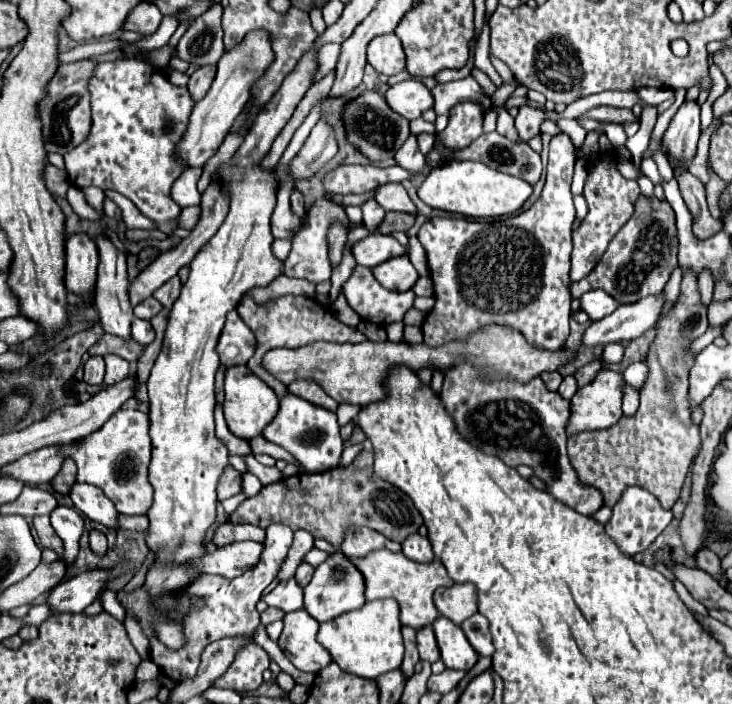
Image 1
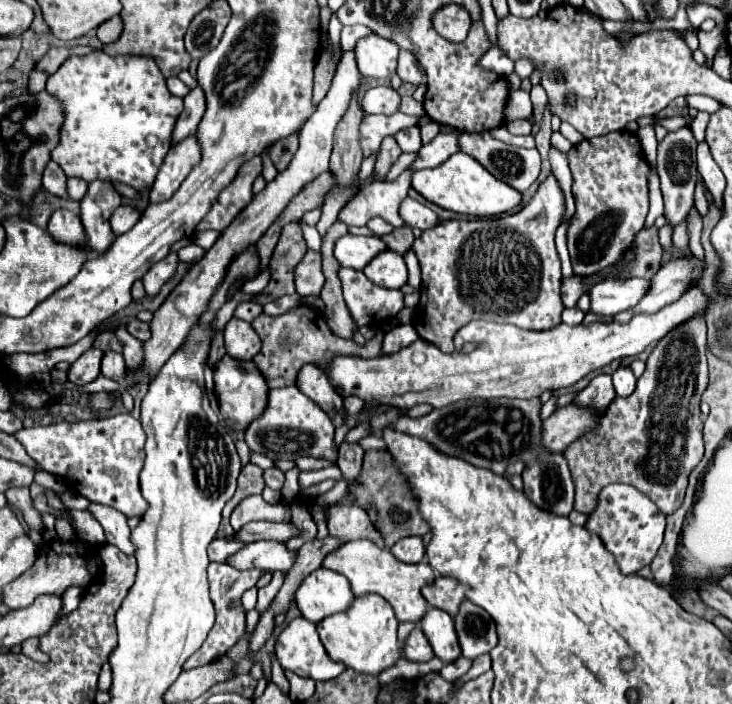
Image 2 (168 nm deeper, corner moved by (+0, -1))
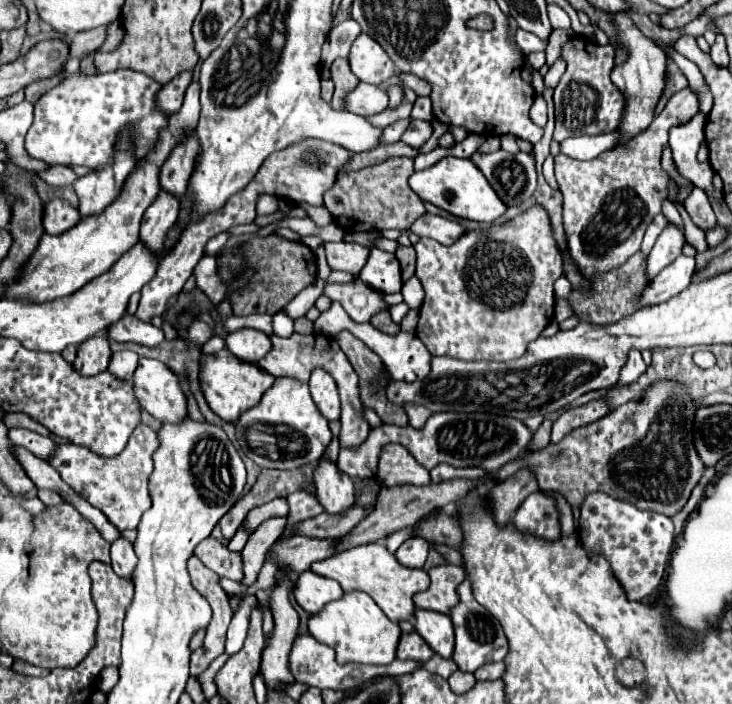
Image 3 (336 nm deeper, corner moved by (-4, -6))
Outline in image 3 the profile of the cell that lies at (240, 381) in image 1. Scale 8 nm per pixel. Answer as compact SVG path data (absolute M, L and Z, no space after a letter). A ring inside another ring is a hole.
M220 350L214 356L202 356L202 392L208 402L208 406L226 422L236 422L238 414L244 410L250 410L260 402L264 392L272 386L274 378L260 370L260 366L238 360L230 350Z

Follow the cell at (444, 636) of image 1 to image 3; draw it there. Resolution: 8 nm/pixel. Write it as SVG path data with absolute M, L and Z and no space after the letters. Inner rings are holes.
M418 608L414 626L416 626L416 632L430 644L430 648L436 654L440 654L442 658L452 658L454 628L452 628L450 616Z

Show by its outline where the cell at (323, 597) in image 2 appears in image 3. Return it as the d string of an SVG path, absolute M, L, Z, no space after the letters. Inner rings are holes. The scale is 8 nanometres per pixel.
M306 570L298 578L294 596L296 596L296 602L308 614L318 614L328 602L340 600L340 596L344 596L344 590L336 580L330 580Z

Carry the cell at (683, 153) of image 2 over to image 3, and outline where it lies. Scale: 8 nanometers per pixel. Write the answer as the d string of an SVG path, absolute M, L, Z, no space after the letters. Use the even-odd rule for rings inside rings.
M668 222L662 234L658 236L654 248L648 256L648 280L652 280L662 268L666 268L670 262L674 262L682 254L684 246L684 230L676 226L674 222Z

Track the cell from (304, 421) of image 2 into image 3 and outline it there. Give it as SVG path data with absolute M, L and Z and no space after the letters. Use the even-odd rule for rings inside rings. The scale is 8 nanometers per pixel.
M276 378L274 386L262 396L260 404L246 410L236 422L236 436L244 454L260 468L296 470L306 462L322 458L332 440L328 420L316 410L308 384L292 378Z

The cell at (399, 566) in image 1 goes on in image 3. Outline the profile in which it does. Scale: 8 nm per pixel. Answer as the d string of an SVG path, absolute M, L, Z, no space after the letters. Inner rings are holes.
M382 542L362 544L352 550L334 554L332 558L326 558L324 562L314 562L310 566L310 570L320 576L328 576L328 578L336 580L344 588L344 592L362 590L362 592L370 594L374 598L374 602L384 610L384 614L392 622L412 620L414 612L416 612L416 604L412 598L416 592L426 590L430 584L430 578L422 568L414 570L414 568L406 568L406 566L398 564L394 554L390 554Z

